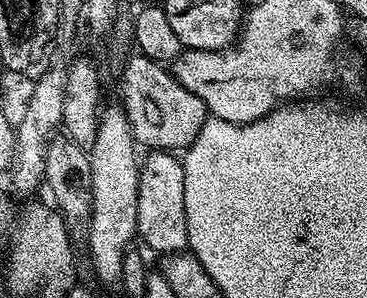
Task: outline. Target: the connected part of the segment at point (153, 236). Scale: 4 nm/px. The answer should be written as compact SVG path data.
M152 150L140 162L138 180L138 220L136 233L152 250L171 252L188 245L186 208L184 207L184 164L175 153Z

